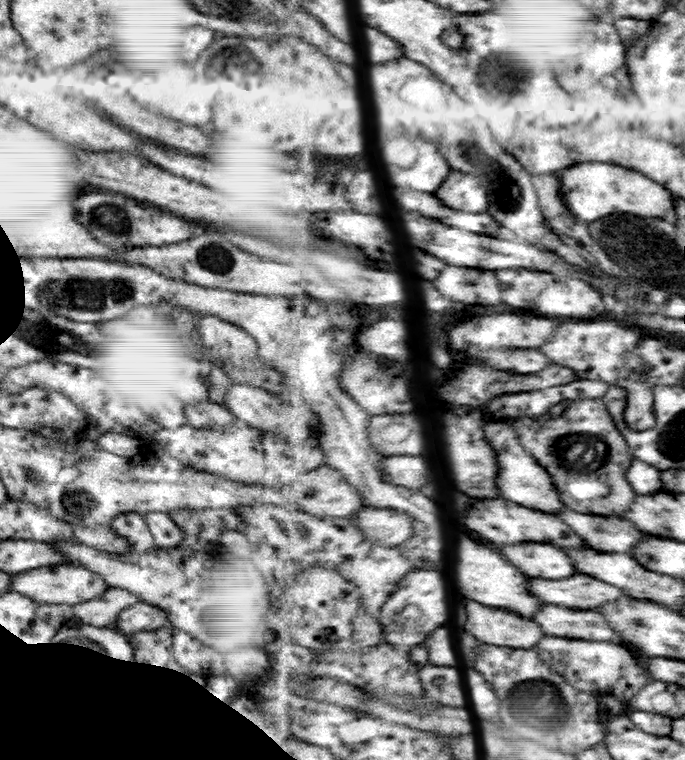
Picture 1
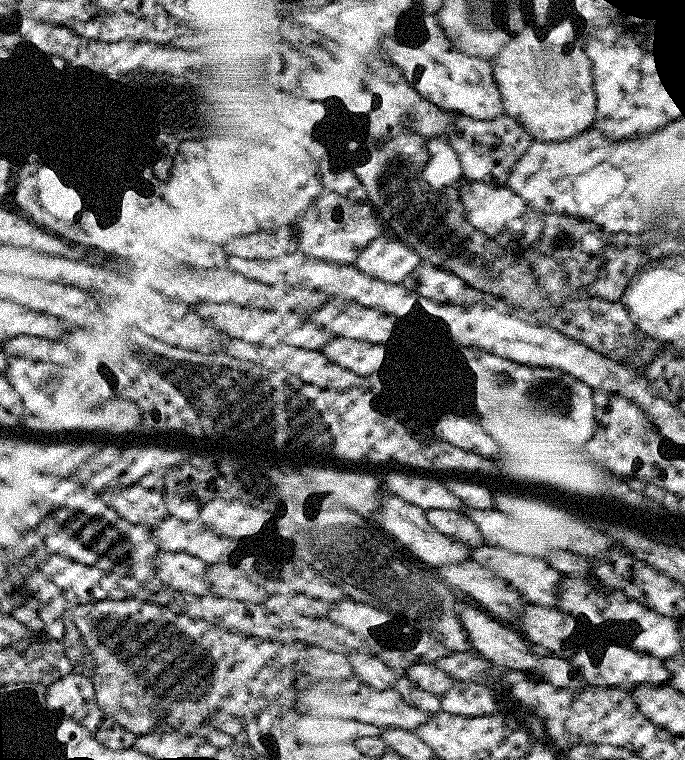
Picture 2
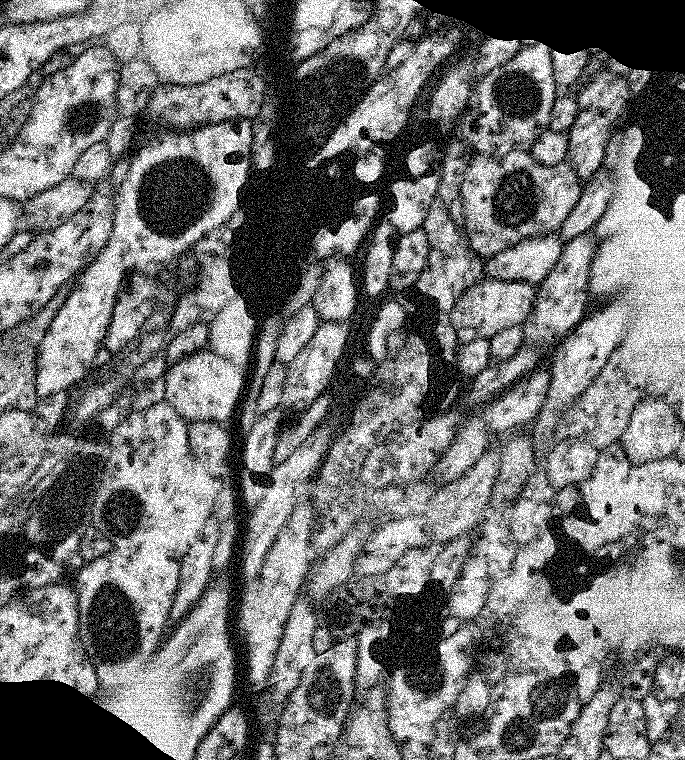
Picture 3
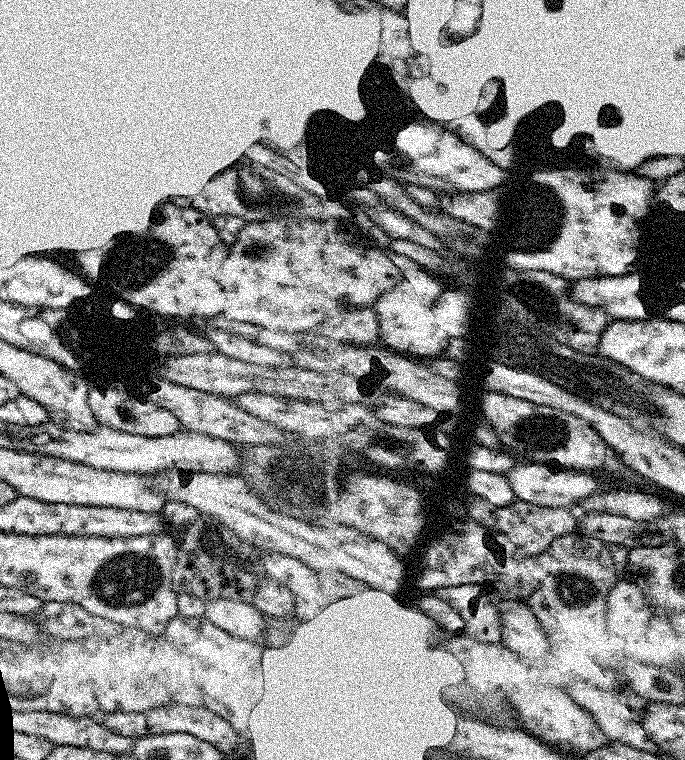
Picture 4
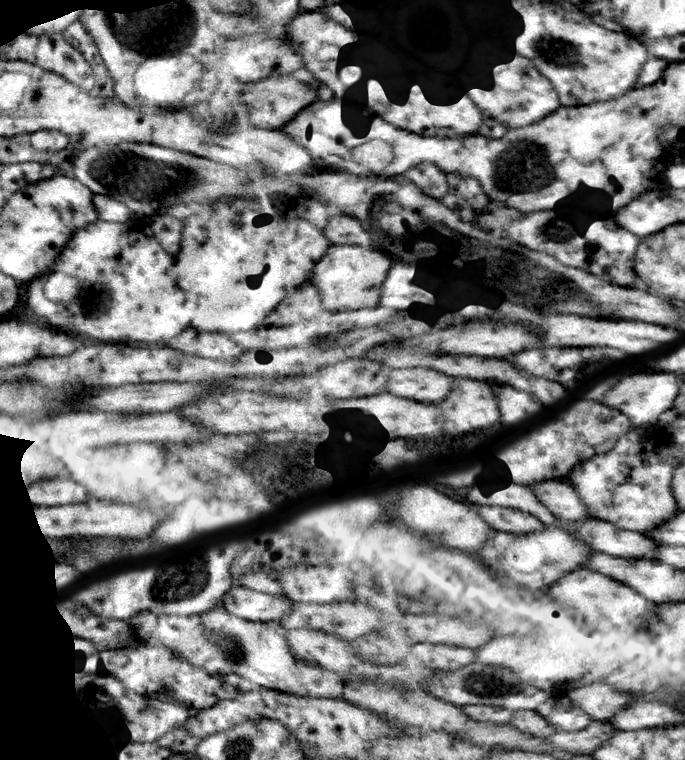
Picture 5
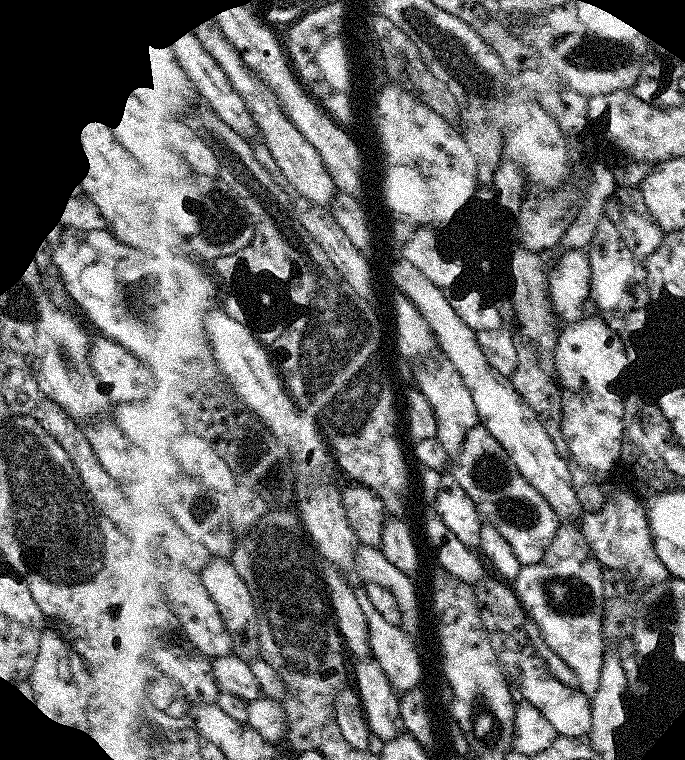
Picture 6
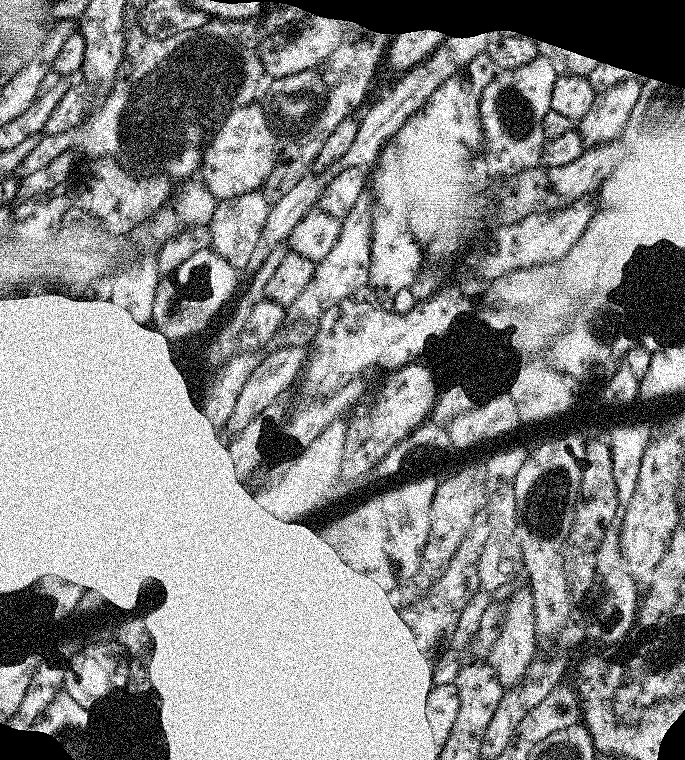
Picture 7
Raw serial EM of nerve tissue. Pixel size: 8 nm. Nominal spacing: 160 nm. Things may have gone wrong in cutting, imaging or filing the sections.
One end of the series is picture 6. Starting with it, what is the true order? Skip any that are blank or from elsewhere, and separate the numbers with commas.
6, 2, 5, 4, 3, 1, 7

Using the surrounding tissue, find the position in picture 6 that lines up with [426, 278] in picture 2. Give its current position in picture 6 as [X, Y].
[503, 353]

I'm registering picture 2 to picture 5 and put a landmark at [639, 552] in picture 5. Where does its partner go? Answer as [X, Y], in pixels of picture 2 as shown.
[559, 558]

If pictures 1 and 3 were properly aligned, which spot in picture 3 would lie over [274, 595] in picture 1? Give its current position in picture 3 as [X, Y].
[666, 523]

